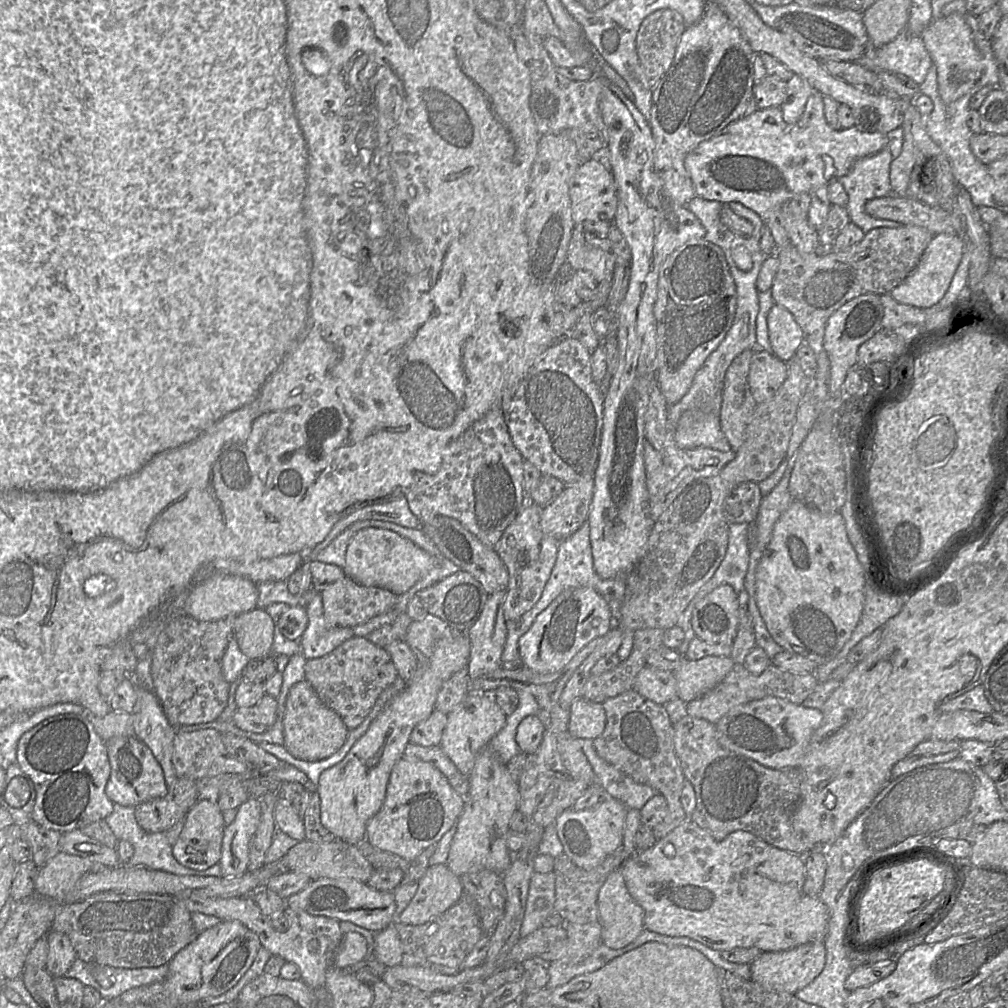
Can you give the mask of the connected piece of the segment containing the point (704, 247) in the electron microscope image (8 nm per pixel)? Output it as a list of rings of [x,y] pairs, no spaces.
[[[704,238],[691,239],[662,264],[653,313],[657,325],[657,382],[669,406],[685,396],[698,370],[725,338],[736,306],[735,282],[719,246]]]

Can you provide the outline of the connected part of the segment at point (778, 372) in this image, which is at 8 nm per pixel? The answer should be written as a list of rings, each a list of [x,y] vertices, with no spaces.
[[[754,352],[750,364],[749,384],[757,404],[771,400],[785,381],[787,363],[772,352]]]

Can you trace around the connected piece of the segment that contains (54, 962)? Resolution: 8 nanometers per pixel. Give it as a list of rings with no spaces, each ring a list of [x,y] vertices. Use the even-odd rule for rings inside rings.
[[[50,931],[46,937],[48,941],[46,969],[53,978],[63,977],[77,959],[76,952],[66,934]]]

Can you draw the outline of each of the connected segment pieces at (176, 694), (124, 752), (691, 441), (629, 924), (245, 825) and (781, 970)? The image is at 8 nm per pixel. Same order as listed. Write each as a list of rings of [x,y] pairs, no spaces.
[[[181,615],[169,622],[158,636],[151,655],[151,675],[154,693],[173,727],[213,722],[223,712],[228,704],[230,683],[223,677],[221,659],[232,635],[233,617],[217,621],[199,621],[189,615]]]
[[[118,736],[106,741],[110,776],[105,787],[106,796],[125,807],[136,807],[140,803],[163,798],[168,788],[162,769],[151,750],[135,736]]]
[[[699,408],[686,410],[679,418],[675,427],[675,442],[680,449],[712,448],[721,452],[728,452],[731,446],[722,431],[719,412],[704,412]]]
[[[620,869],[606,878],[597,898],[602,943],[611,949],[622,949],[644,930],[644,911],[629,894]]]
[[[248,798],[236,810],[232,823],[224,828],[219,865],[224,878],[238,877],[247,871],[250,843],[258,827],[260,803]]]
[[[824,939],[811,941],[784,951],[762,952],[749,964],[750,979],[768,991],[786,992],[794,995],[820,975],[825,960]]]

